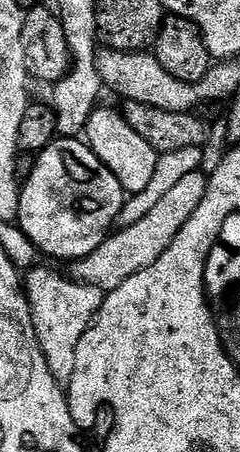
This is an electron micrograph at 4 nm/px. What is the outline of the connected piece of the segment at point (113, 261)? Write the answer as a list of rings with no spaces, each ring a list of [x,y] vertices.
[[[202,170],[189,173],[178,183],[165,197],[161,197],[161,202],[149,209],[137,225],[129,225],[111,233],[101,245],[89,253],[84,259],[76,259],[70,264],[70,278],[75,279],[78,283],[93,285],[97,289],[109,292],[117,289],[117,285],[122,285],[124,281],[129,281],[129,277],[137,277],[141,269],[149,269],[169,245],[185,229],[185,221],[193,217],[193,212],[197,210],[197,205],[205,198],[205,189],[207,188],[208,176]]]

